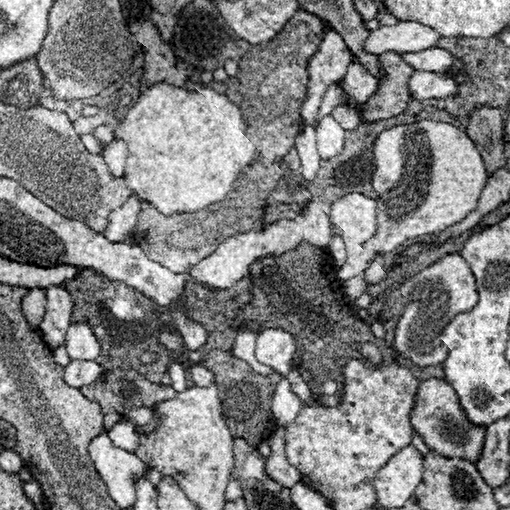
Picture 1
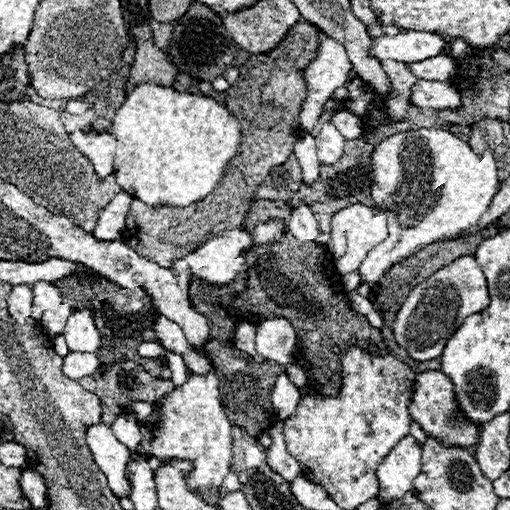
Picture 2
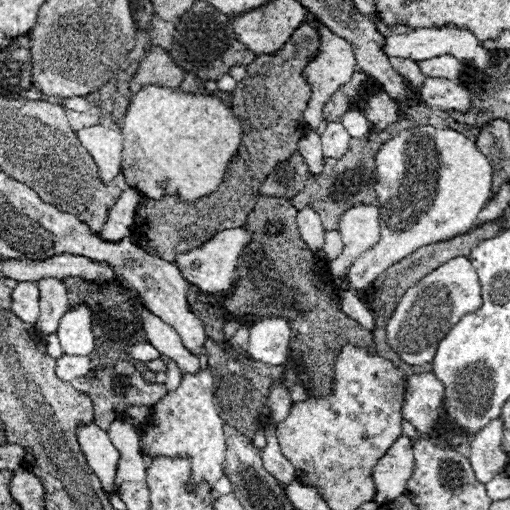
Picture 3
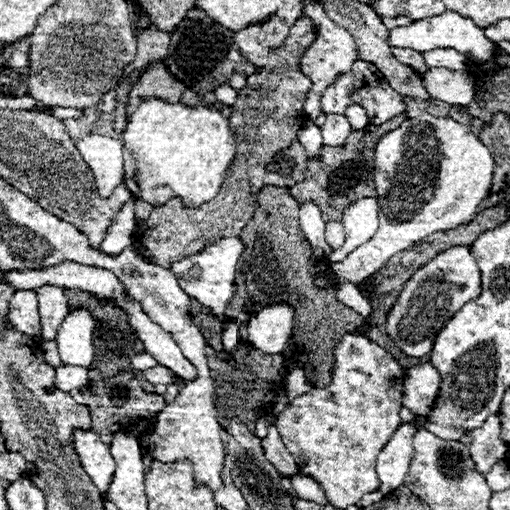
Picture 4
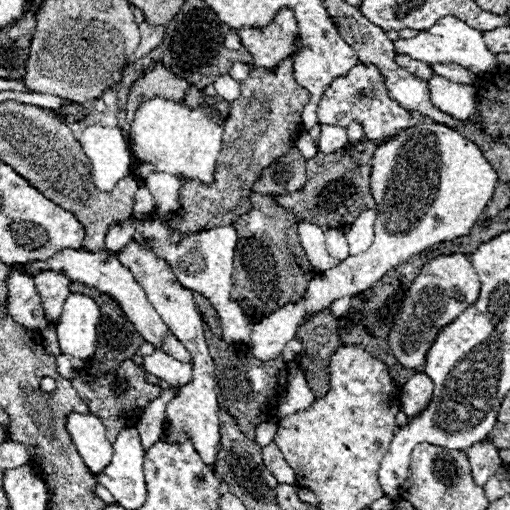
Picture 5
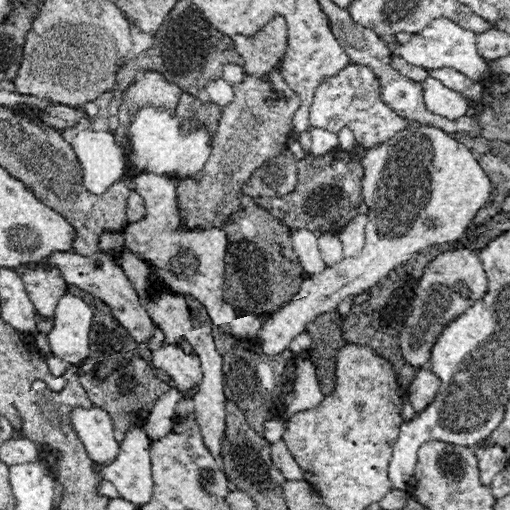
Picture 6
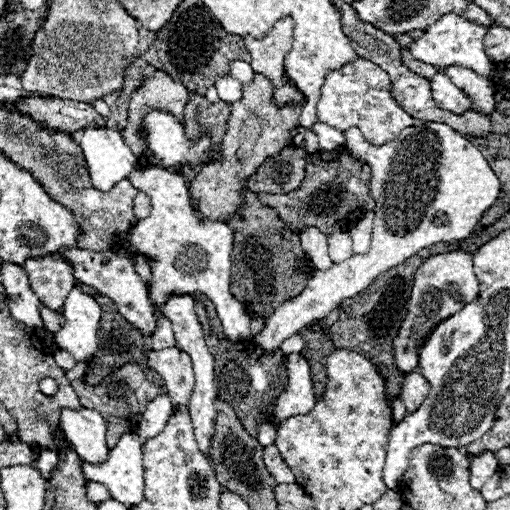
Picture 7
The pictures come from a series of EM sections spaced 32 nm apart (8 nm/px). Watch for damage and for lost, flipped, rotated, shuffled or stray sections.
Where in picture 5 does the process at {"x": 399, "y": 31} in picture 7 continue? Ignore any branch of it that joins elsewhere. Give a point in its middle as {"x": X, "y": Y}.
{"x": 406, "y": 1}

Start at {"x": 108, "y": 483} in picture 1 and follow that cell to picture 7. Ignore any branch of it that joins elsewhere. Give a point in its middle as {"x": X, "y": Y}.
{"x": 86, "y": 431}

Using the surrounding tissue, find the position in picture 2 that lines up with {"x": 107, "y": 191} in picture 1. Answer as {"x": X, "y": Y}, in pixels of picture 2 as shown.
{"x": 95, "y": 187}

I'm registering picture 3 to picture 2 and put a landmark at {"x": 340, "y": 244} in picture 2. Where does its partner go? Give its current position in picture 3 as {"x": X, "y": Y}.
{"x": 334, "y": 246}

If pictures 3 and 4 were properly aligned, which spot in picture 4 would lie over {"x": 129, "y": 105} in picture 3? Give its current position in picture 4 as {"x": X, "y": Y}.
{"x": 128, "y": 115}

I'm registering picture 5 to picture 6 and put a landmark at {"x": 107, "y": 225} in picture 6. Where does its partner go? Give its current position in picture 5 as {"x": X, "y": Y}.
{"x": 115, "y": 222}

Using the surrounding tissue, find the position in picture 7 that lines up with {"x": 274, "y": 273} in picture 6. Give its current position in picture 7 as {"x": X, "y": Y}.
{"x": 282, "y": 270}

